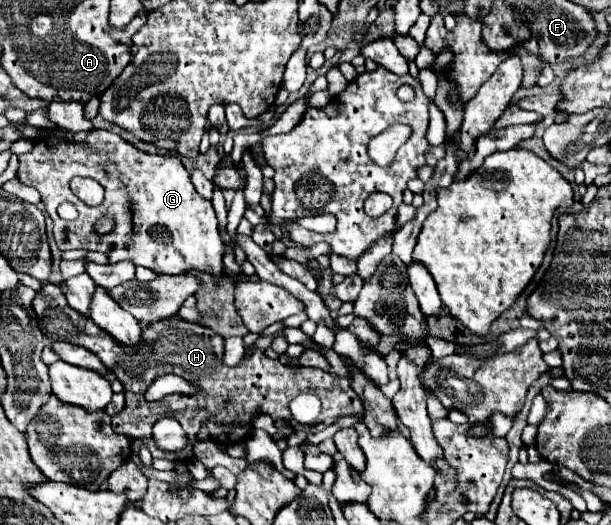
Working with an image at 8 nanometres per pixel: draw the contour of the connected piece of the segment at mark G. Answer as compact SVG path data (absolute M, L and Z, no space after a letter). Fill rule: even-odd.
M53 129L45 131L45 137L35 143L31 153L19 155L17 179L39 191L41 201L53 219L53 235L61 251L101 251L111 263L129 259L157 275L203 271L217 279L225 271L225 247L219 237L213 205L205 203L205 199L197 195L189 171L177 157L141 153L131 143L109 131L71 133ZM73 175L99 181L105 187L103 203L87 207L79 201L69 189ZM63 201L71 201L77 207L79 219L63 221L57 215L57 207ZM105 215L115 219L115 229L113 233L99 237L95 233L95 223Z

